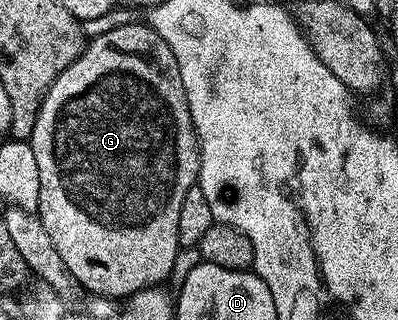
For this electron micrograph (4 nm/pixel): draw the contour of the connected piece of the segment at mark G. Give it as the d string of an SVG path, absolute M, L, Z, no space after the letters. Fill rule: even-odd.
M145 22L121 24L92 37L81 49L77 60L71 62L67 70L63 70L53 79L53 84L41 97L41 108L37 111L31 143L35 150L35 163L39 165L39 206L36 213L40 216L55 250L59 250L59 258L63 258L63 266L67 266L70 277L76 283L78 280L86 288L86 293L112 298L128 298L144 288L164 285L165 279L169 280L173 275L179 249L179 210L183 207L183 198L187 198L187 190L198 183L201 170L197 131L193 129L187 94L183 90L183 78L179 74L179 62L175 62L171 46L167 46L167 42L163 42L155 29Z

